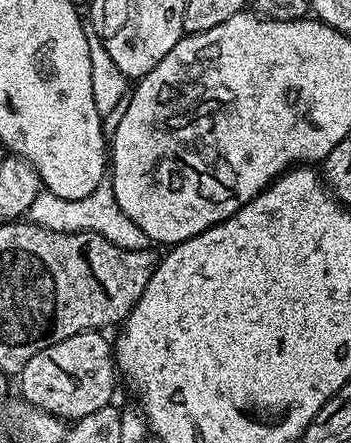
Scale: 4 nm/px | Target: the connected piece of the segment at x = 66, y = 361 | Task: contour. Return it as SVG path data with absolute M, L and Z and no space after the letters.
M98 331L72 335L72 339L60 339L44 351L36 351L28 363L24 363L20 374L22 380L21 400L35 405L40 411L61 417L67 423L89 419L92 411L111 404L114 393L114 350L109 340L105 341Z

